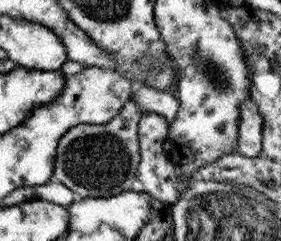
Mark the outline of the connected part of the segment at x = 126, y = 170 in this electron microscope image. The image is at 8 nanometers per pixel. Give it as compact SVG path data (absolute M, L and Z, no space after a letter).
M128 99L118 113L100 125L78 125L68 129L57 143L52 179L65 185L78 198L107 198L127 192L139 162L136 124L140 107Z

